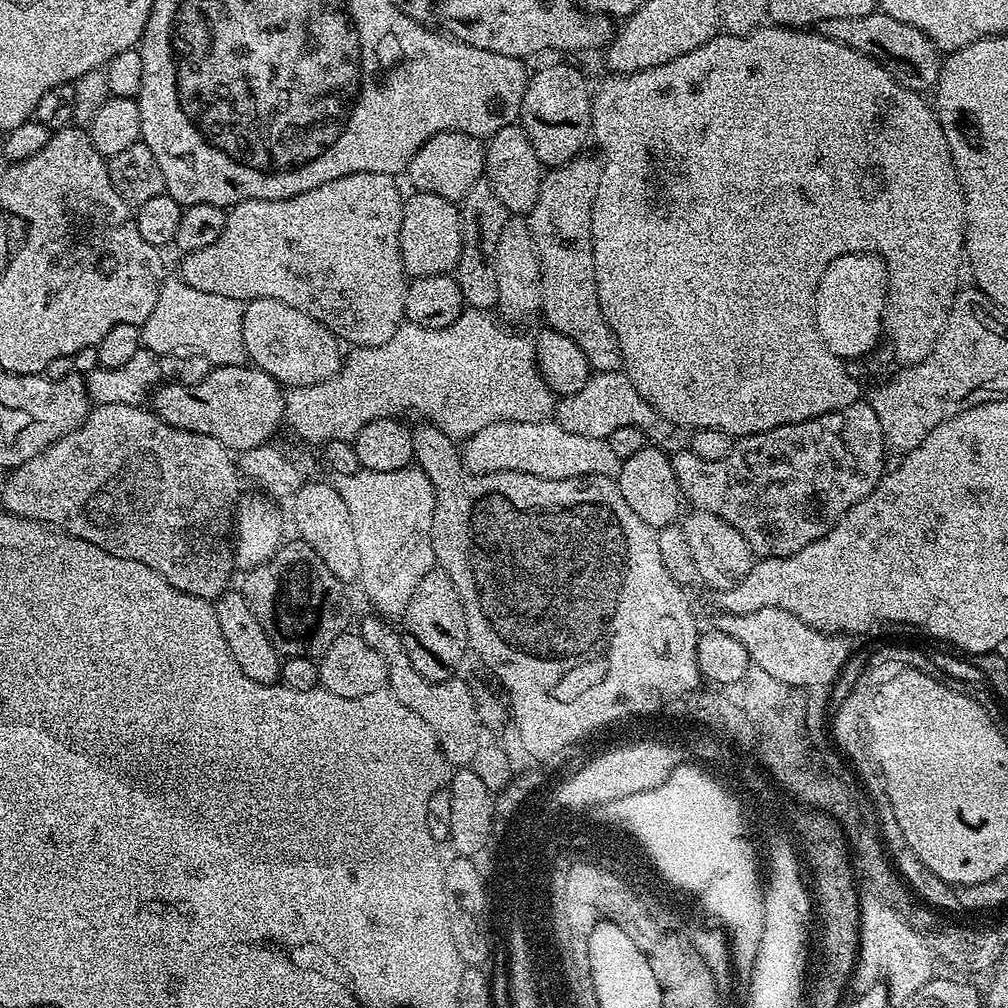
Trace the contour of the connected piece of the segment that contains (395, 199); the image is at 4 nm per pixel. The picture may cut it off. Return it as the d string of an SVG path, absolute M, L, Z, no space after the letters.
M355 172L338 178L334 182L326 182L314 190L306 190L302 194L290 197L289 200L243 201L225 215L224 229L218 242L210 242L210 246L202 246L202 250L183 253L184 261L180 264L179 279L189 284L194 290L222 295L223 298L238 299L243 302L258 298L274 298L278 302L286 302L286 306L294 306L294 310L302 310L302 314L314 318L320 324L325 324L333 336L339 338L345 345L358 348L382 346L382 342L390 342L390 338L394 338L394 334L406 320L404 314L406 273L400 257L400 231L405 197L400 196L400 188L396 182L398 182L396 176L387 176L381 172Z

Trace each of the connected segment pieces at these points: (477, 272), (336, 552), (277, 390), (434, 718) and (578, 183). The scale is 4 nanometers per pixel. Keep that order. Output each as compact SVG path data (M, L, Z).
M484 178L474 182L474 186L470 186L463 200L459 201L458 207L462 226L462 254L456 263L454 275L462 290L462 298L465 305L472 310L495 309L499 302L495 250L510 213L506 210L506 206L502 206L498 194L494 194L494 190Z
M309 482L296 492L290 500L292 505L292 520L296 523L295 535L322 558L326 570L334 574L345 586L354 585L360 579L362 558L358 554L358 542L354 535L354 522L350 522L350 510L338 494L338 490L331 483L316 484Z
M225 364L212 371L197 385L164 382L151 393L151 411L170 426L206 434L225 444L233 453L251 453L262 449L279 430L284 419L284 392L276 383L255 366Z
M379 614L371 615L361 618L358 635L364 639L366 646L374 646L374 650L382 654L388 675L387 687L396 695L398 702L402 702L402 706L414 710L414 714L418 714L418 718L422 718L422 722L426 722L426 726L434 730L434 738L449 765L471 765L471 760L480 752L480 732L482 733L473 689L468 689L467 682L460 680L461 678L437 681L422 678L422 674L414 670L410 654L406 654L406 646L399 631L395 627L392 629L388 625L391 623L385 617Z
M588 154L576 156L560 168L545 171L538 202L534 202L534 210L526 220L540 260L540 307L542 315L548 319L547 327L566 334L566 338L582 350L593 373L618 372L624 363L618 338L614 338L614 330L604 321L596 289L592 203L598 194L599 181L600 160L591 160Z

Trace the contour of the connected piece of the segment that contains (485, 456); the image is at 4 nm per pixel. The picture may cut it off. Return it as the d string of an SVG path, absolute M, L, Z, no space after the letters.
M551 419L540 422L498 422L478 430L478 434L467 437L462 448L462 463L469 472L525 472L547 480L565 480L575 476L620 475L622 461L614 454L607 440L582 438L582 434L570 434Z

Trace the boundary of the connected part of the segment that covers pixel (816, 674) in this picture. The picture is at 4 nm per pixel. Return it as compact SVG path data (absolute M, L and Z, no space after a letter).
M781 608L754 610L750 614L721 611L719 615L714 620L714 627L722 630L722 634L730 634L730 638L742 642L749 661L755 667L757 664L760 667L757 669L763 675L778 678L778 682L786 682L795 688L827 689L835 684L836 675L850 655L847 635L814 630Z

